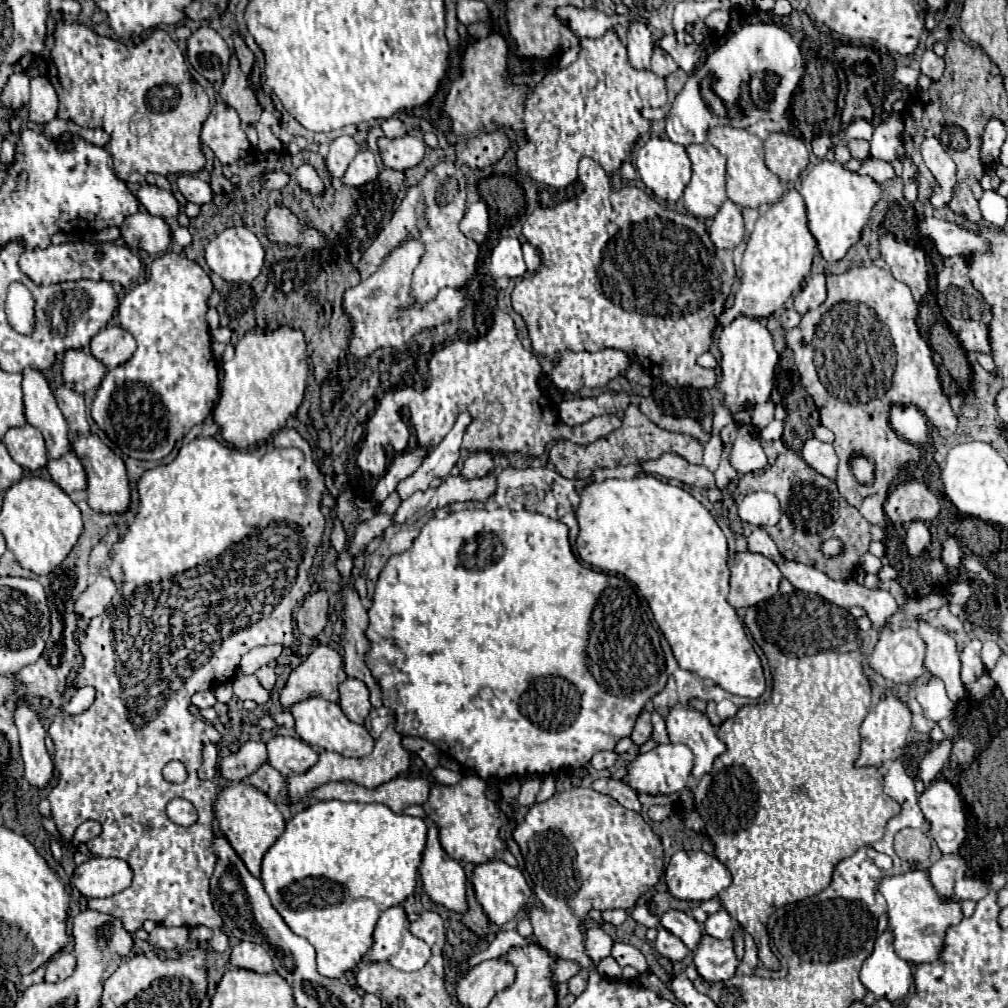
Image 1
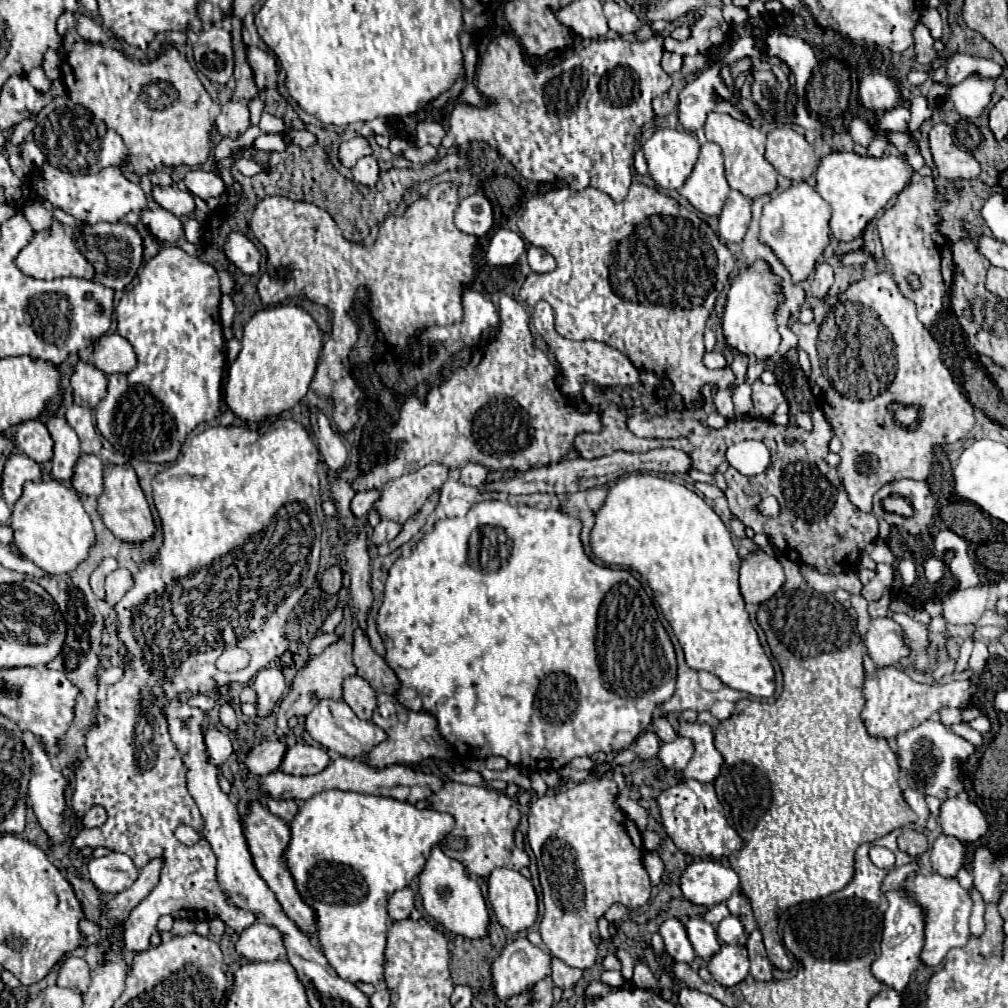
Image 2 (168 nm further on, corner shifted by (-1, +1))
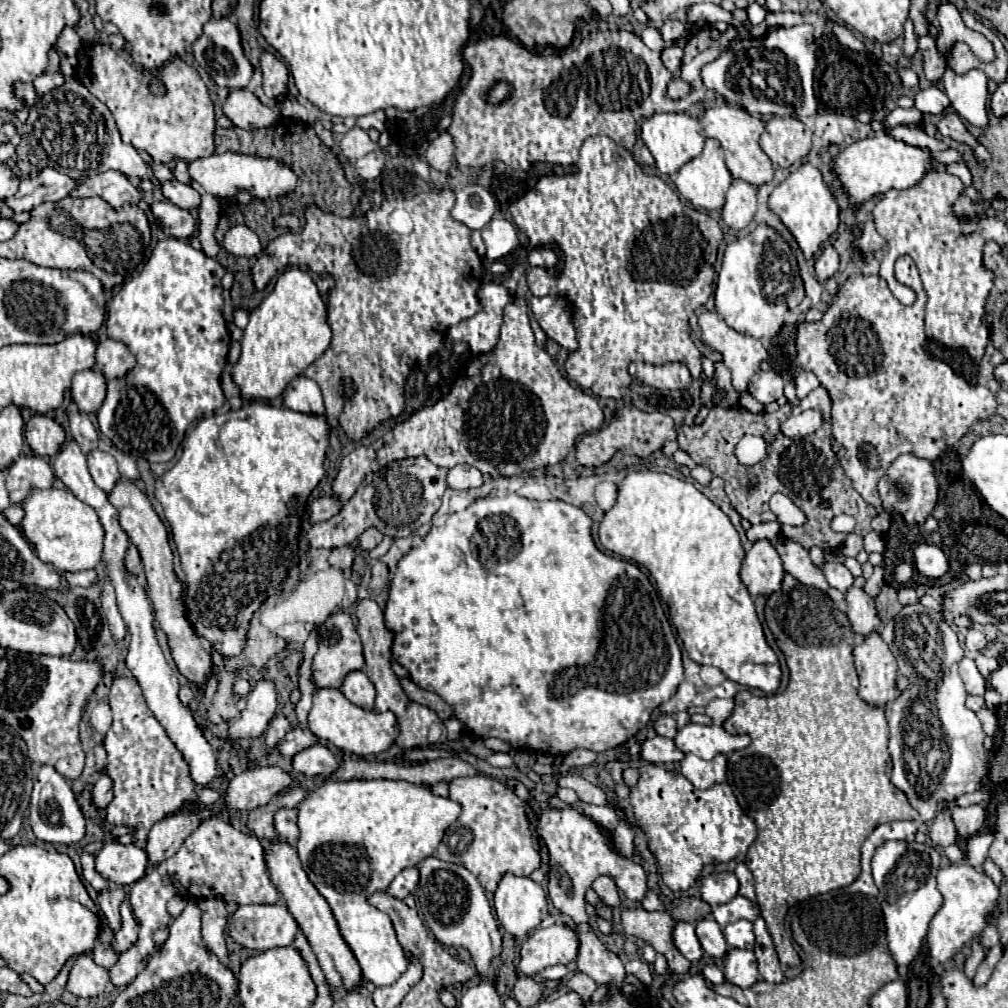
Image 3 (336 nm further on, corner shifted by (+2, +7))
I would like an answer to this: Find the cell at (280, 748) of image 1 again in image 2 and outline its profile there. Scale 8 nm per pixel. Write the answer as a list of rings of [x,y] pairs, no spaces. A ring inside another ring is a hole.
[[[296,743],[288,747],[280,771],[292,773],[292,775],[314,775],[314,773],[320,773],[328,763],[330,763],[330,757],[322,747]]]

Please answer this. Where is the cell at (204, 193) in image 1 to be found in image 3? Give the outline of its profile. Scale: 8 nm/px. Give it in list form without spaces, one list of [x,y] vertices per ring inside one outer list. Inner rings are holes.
[[[221,153],[205,159],[195,159],[189,163],[189,175],[207,193],[215,197],[229,197],[229,195],[237,195],[239,191],[249,191],[253,197],[263,201],[267,197],[283,197],[285,193],[293,191],[297,185],[297,177],[287,165],[275,159],[261,159],[261,157],[239,155],[239,153]]]

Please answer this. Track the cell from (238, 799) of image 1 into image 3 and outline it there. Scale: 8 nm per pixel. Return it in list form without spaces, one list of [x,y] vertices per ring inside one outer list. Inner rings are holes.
[[[275,837],[271,841],[271,845],[265,849],[265,863],[267,863],[271,883],[277,887],[277,891],[283,897],[289,913],[295,917],[303,935],[307,937],[309,945],[313,947],[313,953],[317,955],[319,963],[325,971],[331,993],[345,991],[345,987],[359,987],[363,977],[361,977],[361,969],[357,967],[357,959],[353,959],[353,953],[349,951],[347,943],[341,939],[341,935],[337,931],[337,921],[333,919],[333,913],[329,911],[329,905],[319,895],[319,891],[309,883],[299,859],[297,859],[295,847],[289,845],[283,837]]]

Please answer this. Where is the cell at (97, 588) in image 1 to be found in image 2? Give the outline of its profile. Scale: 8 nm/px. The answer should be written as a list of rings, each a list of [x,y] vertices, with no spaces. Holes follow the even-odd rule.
[[[116,569],[106,577],[106,603],[116,605],[126,591],[130,591],[134,585],[132,573],[128,569]]]

